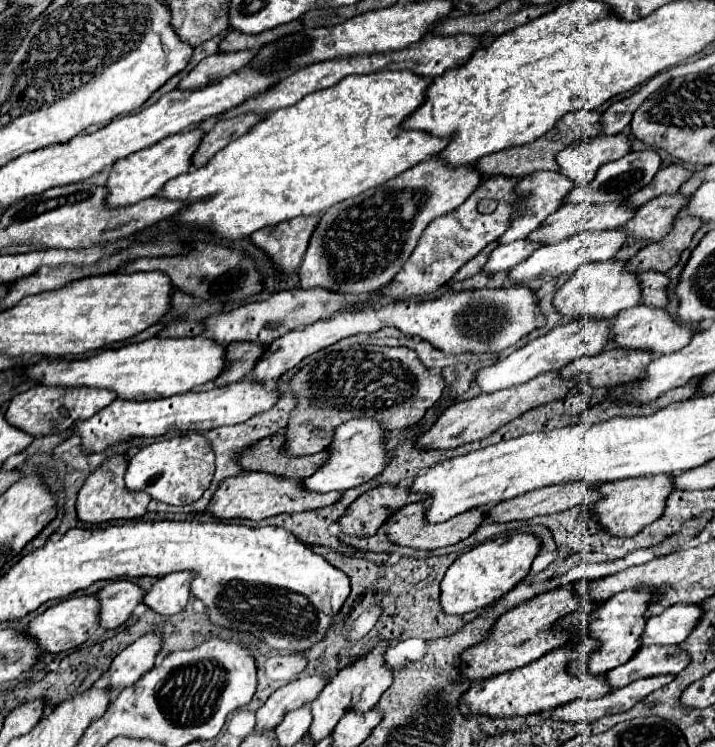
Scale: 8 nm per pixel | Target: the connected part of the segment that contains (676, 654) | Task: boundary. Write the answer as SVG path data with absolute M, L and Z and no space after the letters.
M646 645L642 647L628 663L608 671L608 681L612 687L626 687L630 685L632 681L636 679L644 679L644 677L654 677L654 675L666 675L666 673L672 673L672 675L678 675L686 665L690 663L690 657L688 653L678 647L678 645Z

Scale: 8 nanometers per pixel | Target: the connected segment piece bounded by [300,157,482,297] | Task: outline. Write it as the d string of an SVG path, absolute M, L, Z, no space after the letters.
M442 157L426 159L424 163L404 171L404 175L398 175L390 179L386 185L372 187L364 193L360 193L354 199L336 203L328 211L322 213L320 223L316 231L312 233L308 251L304 255L304 261L300 265L300 287L324 287L336 293L342 293L346 297L356 295L368 295L378 289L382 289L386 283L392 281L392 277L400 271L400 267L406 263L410 253L414 251L422 231L428 227L428 223L444 213L450 213L458 205L464 203L468 195L474 193L474 189L480 185L482 177L472 167L448 167L448 163Z

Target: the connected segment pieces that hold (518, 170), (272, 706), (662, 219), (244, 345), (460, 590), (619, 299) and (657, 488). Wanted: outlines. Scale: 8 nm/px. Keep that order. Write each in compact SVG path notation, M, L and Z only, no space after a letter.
M576 111L576 113L568 113L564 115L558 125L548 131L544 137L528 143L528 145L520 145L520 147L512 147L512 149L504 149L500 153L494 153L494 155L488 155L488 157L482 157L478 163L476 163L476 169L484 175L484 177L490 177L490 175L508 175L508 177L524 177L524 175L530 175L534 171L560 171L558 169L558 163L556 163L556 155L576 143L576 141L588 141L592 137L598 137L602 135L602 125L600 125L600 113L598 111Z
M298 677L288 685L280 687L270 695L270 699L256 711L256 729L274 729L280 725L284 715L306 703L312 703L328 681L324 677Z
M660 195L646 205L638 207L636 215L624 225L630 237L644 237L652 241L660 241L668 229L672 229L680 209L688 203L688 195Z
M242 341L242 343L230 343L228 345L228 371L224 371L224 375L220 375L218 381L214 381L216 387L222 385L230 385L234 381L244 379L246 375L252 373L254 365L260 361L262 353L266 351L266 347L262 347L260 343L250 343L250 341Z
M516 533L512 537L496 537L466 553L462 553L446 571L442 579L442 609L446 613L462 615L476 609L484 609L504 597L516 587L530 571L534 557L538 555L542 541L530 533Z
M608 259L600 263L588 263L574 271L574 275L558 287L554 295L554 307L564 315L566 321L582 319L582 317L596 317L596 319L614 319L620 311L634 307L640 303L640 281L638 273L626 271L624 261Z
M660 473L656 477L634 477L614 483L602 483L600 491L604 497L596 503L594 521L604 525L616 537L630 537L664 513L666 499L674 491L674 483L672 483L672 475Z

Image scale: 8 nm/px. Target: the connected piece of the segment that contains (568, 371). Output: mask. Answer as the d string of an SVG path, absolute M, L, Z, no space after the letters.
M608 349L594 357L580 357L560 369L560 375L566 379L574 379L580 373L586 373L586 381L592 387L612 387L624 381L632 381L632 377L640 377L644 369L652 361L652 353L644 353L644 349Z

